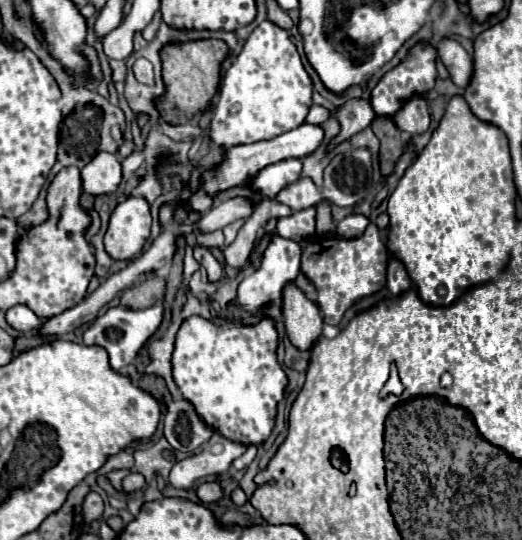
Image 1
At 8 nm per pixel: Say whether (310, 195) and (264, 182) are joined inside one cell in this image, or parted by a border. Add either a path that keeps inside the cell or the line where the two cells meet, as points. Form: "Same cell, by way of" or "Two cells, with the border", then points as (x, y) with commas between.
Two cells, with the border (274, 199), (275, 195), (283, 187), (287, 187), (287, 185), (300, 179)

